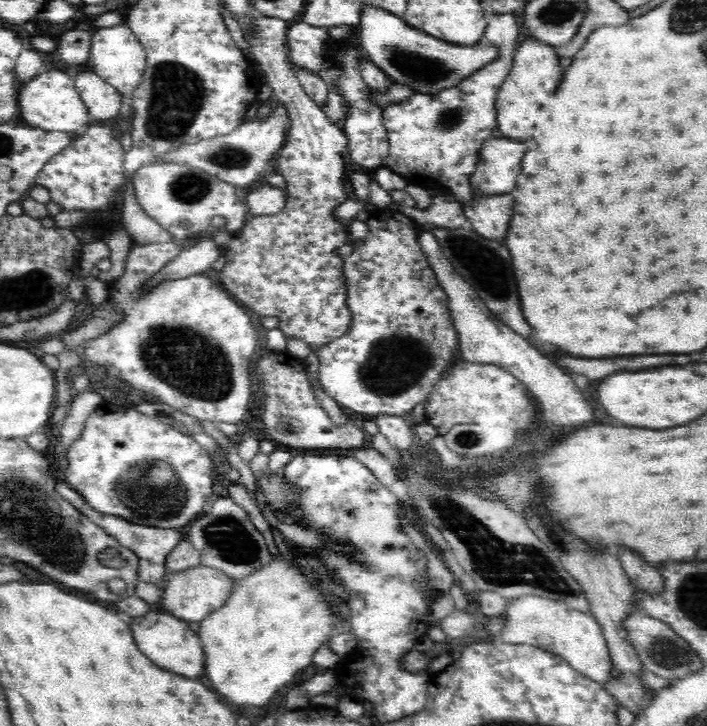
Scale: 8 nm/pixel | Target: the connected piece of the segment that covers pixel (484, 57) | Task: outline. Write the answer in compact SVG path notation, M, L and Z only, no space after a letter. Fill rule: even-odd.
M364 5L361 8L356 29L366 59L381 68L393 83L407 86L420 94L436 94L445 88L452 88L502 54L494 44L485 45L480 42L464 46L444 44L442 39L432 40L432 35L416 30L398 15L374 5Z

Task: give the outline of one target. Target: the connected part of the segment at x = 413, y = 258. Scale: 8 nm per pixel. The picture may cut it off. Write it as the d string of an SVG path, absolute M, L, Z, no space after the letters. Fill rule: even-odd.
M375 213L372 222L368 223L368 232L362 239L364 244L353 248L349 256L344 257L344 281L348 284L348 309L352 312L351 326L348 327L346 334L328 342L326 346L320 346L313 352L318 357L320 366L318 368L319 384L325 394L334 398L336 402L342 402L340 406L346 406L354 412L362 414L398 415L402 416L410 413L414 407L424 401L430 390L436 386L436 383L449 370L452 358L458 354L459 335L450 316L450 307L448 306L448 295L440 287L436 274L428 264L427 255L420 248L417 240L418 227L404 216L390 218L386 214Z

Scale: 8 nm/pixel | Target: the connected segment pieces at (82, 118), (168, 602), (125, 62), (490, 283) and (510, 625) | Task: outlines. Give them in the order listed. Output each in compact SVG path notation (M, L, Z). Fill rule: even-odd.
M45 70L24 84L18 94L20 118L26 120L30 127L45 131L74 133L82 126L92 123L88 107L84 104L75 80L62 70Z
M202 564L196 568L188 568L188 570L176 572L168 580L168 584L164 586L164 594L162 594L162 606L166 613L184 622L201 622L206 615L224 606L224 602L232 594L234 582L235 579L216 568Z
M122 23L116 26L102 27L94 30L91 40L90 68L97 75L118 89L121 104L129 111L133 104L133 92L142 82L146 66L145 48L140 44L132 29Z
M436 225L430 230L432 237L440 243L444 256L450 260L459 276L476 291L487 309L518 335L526 338L534 336L532 328L524 324L524 316L520 316L520 294L516 292L516 278L508 248L494 240L481 239L469 227L446 228Z
M520 596L508 604L505 629L499 640L530 645L561 656L570 666L589 679L604 683L611 678L613 662L601 624L588 612L580 612L565 602L538 596Z

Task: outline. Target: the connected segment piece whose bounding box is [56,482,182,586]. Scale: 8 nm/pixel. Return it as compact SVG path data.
M58 482L56 484L56 492L60 492L60 496L64 500L68 500L70 504L74 504L80 512L84 512L84 516L88 516L92 522L95 522L100 528L103 528L106 533L116 537L116 540L121 544L122 547L128 548L129 551L136 554L137 558L140 559L138 567L137 578L140 581L146 581L152 584L160 586L164 576L166 576L167 568L165 567L168 555L177 544L182 541L182 534L178 529L172 528L156 528L140 524L132 524L128 522L123 516L114 516L112 514L104 514L98 512L92 508L83 496L80 496L68 483Z

